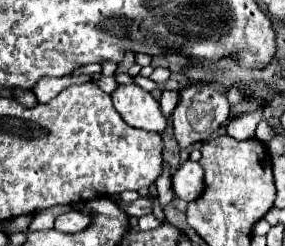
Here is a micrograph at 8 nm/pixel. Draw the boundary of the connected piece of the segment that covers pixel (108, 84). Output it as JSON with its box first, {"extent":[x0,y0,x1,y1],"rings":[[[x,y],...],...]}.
{"extent":[91,73,119,95],"rings":[[[97,73],[97,75],[91,75],[91,79],[93,81],[97,81],[99,83],[99,87],[103,89],[103,91],[107,91],[109,95],[119,87],[119,83],[113,79],[113,77],[103,77],[101,73]]]}

